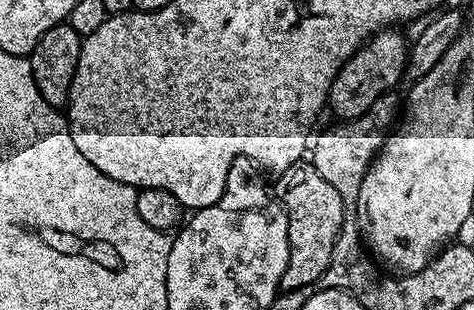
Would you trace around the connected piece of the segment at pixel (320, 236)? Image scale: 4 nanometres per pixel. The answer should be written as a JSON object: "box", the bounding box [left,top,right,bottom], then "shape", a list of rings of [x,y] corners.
{"box":[274,160,343,291],"shape":[[[300,160],[284,170],[274,186],[289,224],[289,262],[285,264],[279,289],[306,291],[314,287],[331,263],[333,244],[343,223],[341,196],[337,196],[334,188],[322,178],[321,172],[317,172],[307,160]]]}

